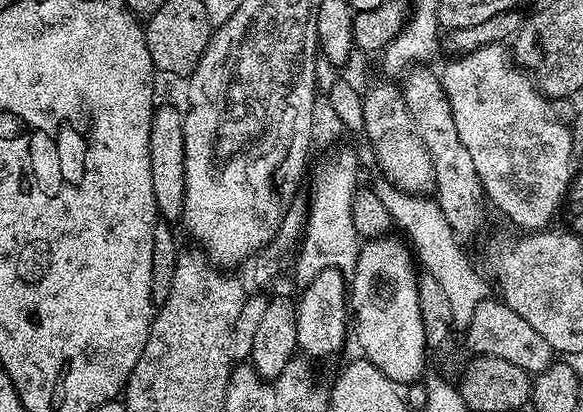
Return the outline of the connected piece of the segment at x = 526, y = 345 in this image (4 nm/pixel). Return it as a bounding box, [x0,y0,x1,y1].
[464,298,552,374]

